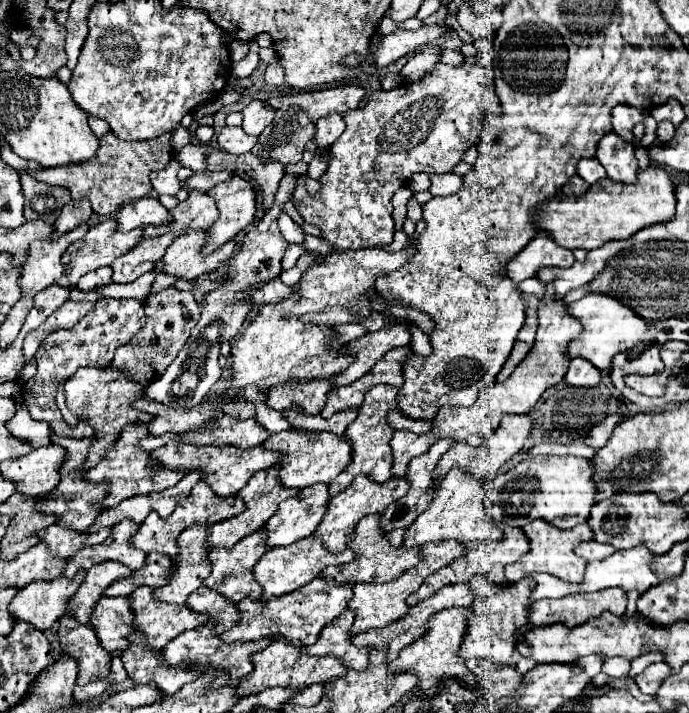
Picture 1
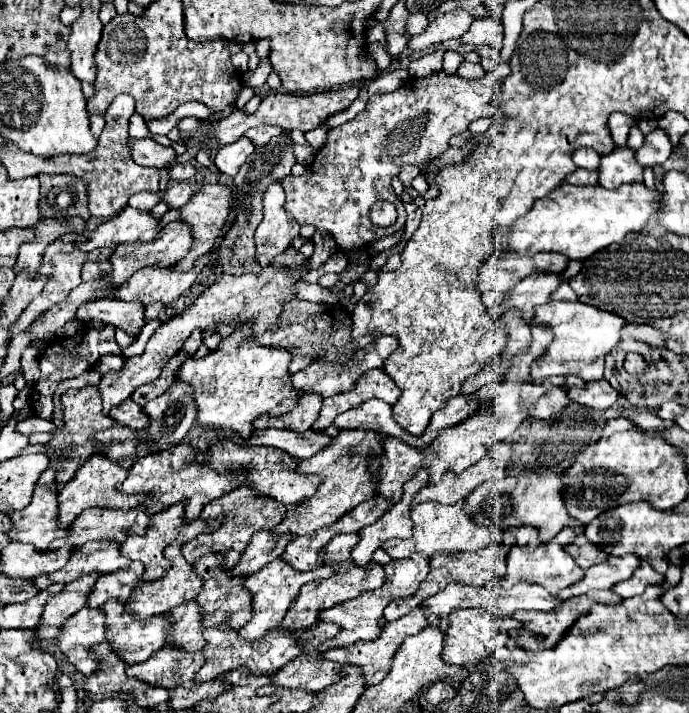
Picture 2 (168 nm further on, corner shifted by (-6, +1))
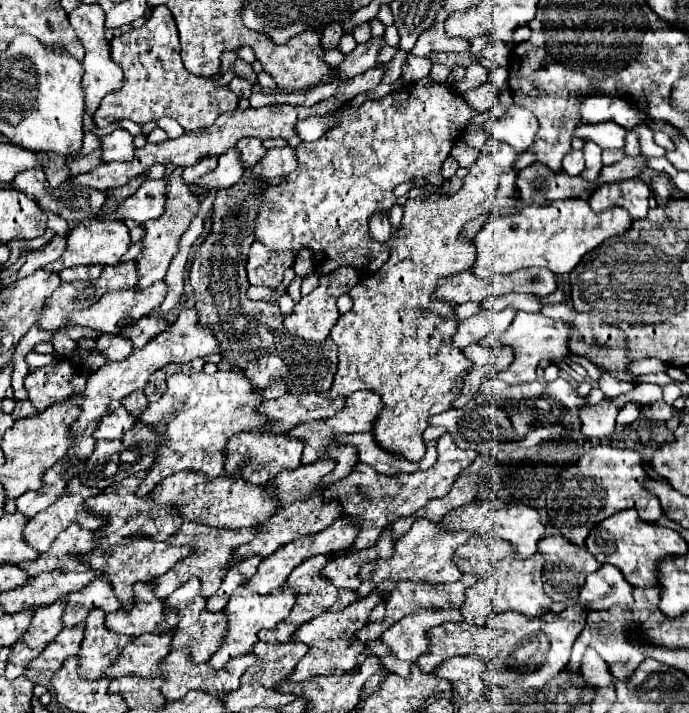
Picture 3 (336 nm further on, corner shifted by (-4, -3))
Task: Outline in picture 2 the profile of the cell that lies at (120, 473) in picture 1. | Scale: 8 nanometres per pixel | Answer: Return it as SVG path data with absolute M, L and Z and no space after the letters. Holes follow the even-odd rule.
M104 453L92 455L78 471L72 481L60 487L60 525L70 525L82 511L90 507L108 507L108 509L130 509L138 507L144 497L136 495L126 495L126 493L116 493L116 485L126 479L130 469L124 469L120 463L110 461Z

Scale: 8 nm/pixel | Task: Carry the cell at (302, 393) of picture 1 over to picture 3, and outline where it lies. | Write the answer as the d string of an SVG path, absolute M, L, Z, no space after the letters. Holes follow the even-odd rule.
M260 427L250 433L240 433L234 437L234 441L232 439L228 441L224 473L242 473L242 477L246 477L246 481L250 481L254 485L262 485L262 483L274 479L284 469L300 467L300 457L302 457L302 441L288 439L284 435L266 433L266 431L262 435L262 427Z

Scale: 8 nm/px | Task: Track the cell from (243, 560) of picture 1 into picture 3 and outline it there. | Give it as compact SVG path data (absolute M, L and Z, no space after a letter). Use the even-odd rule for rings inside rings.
M194 577L190 581L186 581L182 587L178 587L166 599L166 609L178 611L178 625L174 627L174 641L172 641L170 649L172 651L188 649L190 661L194 661L194 665L208 661L212 657L212 653L220 647L224 633L226 633L226 615L222 611L210 613L210 611L206 611L204 605L206 605L206 601L200 597L200 581Z

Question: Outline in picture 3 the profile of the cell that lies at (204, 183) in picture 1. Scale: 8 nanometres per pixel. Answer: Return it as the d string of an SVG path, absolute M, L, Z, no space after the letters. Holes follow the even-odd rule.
M158 179L158 181L144 181L142 187L138 189L136 195L128 197L128 201L124 201L116 211L114 217L104 217L108 219L134 219L138 223L144 223L148 219L160 217L162 209L164 209L164 187L166 181Z

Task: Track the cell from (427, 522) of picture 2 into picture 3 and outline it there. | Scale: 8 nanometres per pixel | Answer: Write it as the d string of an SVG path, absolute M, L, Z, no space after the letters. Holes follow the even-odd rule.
M418 519L414 521L412 529L396 541L394 545L394 555L386 561L376 561L376 563L364 563L358 571L358 577L362 581L372 581L374 585L378 585L378 589L382 591L384 597L390 595L390 591L384 591L380 587L382 581L426 581L432 585L448 585L448 583L456 583L462 573L458 571L456 563L452 561L454 551L466 543L466 539L470 539L472 535L468 531L458 531L458 533L446 533L440 529L438 523L430 523L426 519Z

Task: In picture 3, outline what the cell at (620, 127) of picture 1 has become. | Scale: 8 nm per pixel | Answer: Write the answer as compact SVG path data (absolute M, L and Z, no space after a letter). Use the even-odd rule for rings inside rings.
M608 121L608 123L598 123L598 125L580 125L574 131L574 135L580 139L590 139L602 149L622 149L626 129Z

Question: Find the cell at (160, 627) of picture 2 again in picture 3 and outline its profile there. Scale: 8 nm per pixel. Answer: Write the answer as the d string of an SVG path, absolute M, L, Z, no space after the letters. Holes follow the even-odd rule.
M92 609L84 621L84 639L76 655L78 675L86 681L98 679L112 665L112 661L122 653L128 641L132 639L110 633L106 629L102 609Z

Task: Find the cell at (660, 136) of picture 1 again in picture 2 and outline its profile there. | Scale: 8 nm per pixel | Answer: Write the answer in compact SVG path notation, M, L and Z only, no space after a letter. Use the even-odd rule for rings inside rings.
M654 129L644 137L644 145L636 151L636 159L642 167L656 167L662 165L672 155L672 143L664 129ZM644 147L644 149L642 149ZM642 151L646 157L642 157Z

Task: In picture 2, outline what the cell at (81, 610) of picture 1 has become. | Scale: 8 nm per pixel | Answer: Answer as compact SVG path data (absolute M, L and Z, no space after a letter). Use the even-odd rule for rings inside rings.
M90 573L88 577L80 577L72 583L68 583L62 589L62 593L48 599L44 613L42 613L42 621L38 625L38 641L40 639L52 639L52 637L60 635L64 621L68 617L72 617L72 613L86 607L88 593L92 591L92 587L96 585L98 579L100 579L100 573L98 575Z

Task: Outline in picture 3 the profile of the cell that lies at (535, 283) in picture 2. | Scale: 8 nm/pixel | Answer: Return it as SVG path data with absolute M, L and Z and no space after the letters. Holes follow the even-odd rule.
M508 307L500 313L494 313L494 311L482 311L482 313L476 313L474 317L458 323L458 329L452 337L452 345L458 347L458 349L464 349L466 345L478 341L480 337L496 331L496 333L504 333L508 329L508 325L512 323L514 319L514 309Z

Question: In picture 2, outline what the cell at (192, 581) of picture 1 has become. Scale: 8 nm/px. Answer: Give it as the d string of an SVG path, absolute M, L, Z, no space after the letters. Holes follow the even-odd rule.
M174 541L172 545L166 547L164 553L166 553L166 557L172 561L172 567L170 567L168 573L162 575L160 579L148 581L148 583L136 587L136 591L132 593L130 601L126 603L126 605L128 605L128 611L130 611L132 615L138 615L138 617L144 619L144 617L168 613L168 611L174 609L176 605L182 605L182 603L190 601L190 599L194 599L196 593L200 593L200 577L196 577L196 571L192 569L192 565L184 561L184 557L182 557L182 545ZM174 563L178 565L178 569L174 569Z

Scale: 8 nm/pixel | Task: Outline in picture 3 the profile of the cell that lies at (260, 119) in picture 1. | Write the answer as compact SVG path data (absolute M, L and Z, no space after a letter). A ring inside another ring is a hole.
M250 137L240 139L234 147L240 151L240 161L242 161L244 169L254 167L266 153L266 149L262 147L262 141L260 139L250 139Z

